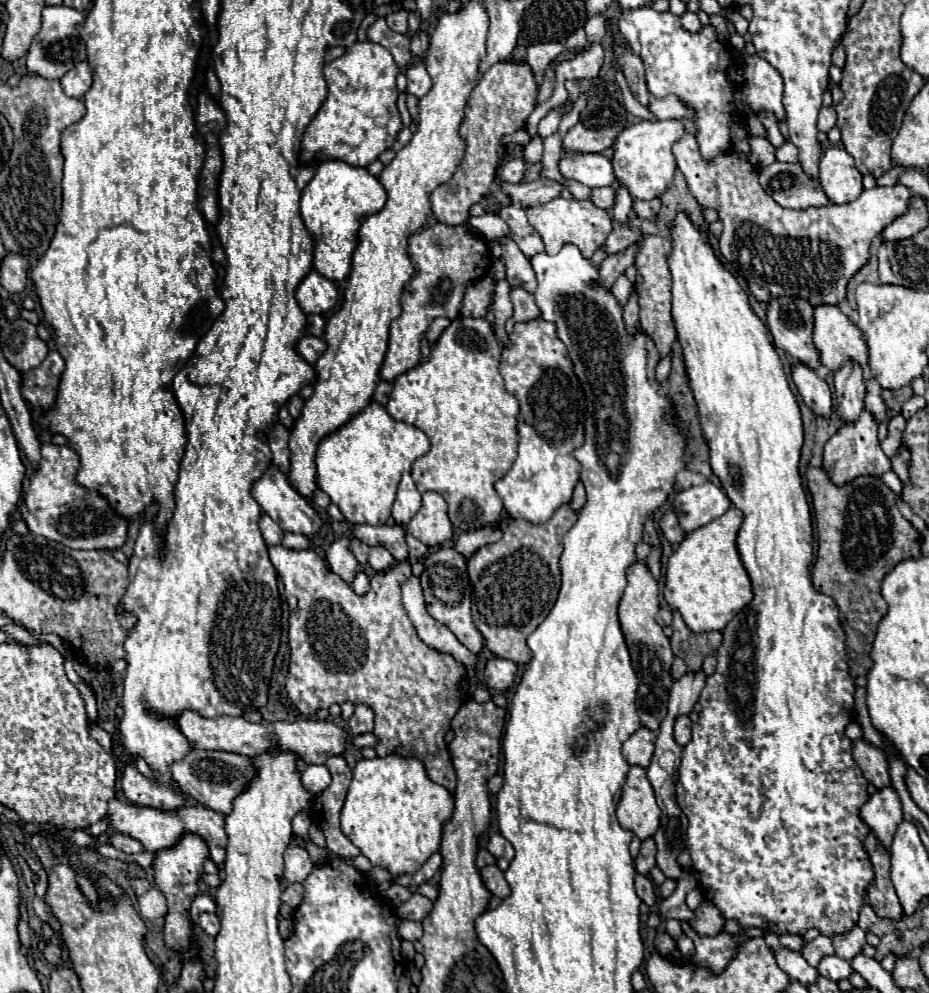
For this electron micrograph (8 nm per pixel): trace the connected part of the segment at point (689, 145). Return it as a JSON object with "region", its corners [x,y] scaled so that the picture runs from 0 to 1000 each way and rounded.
{"region":[[[743,134],[726,146],[726,158],[753,208],[769,210],[777,223],[775,255],[820,305],[829,305],[835,299],[861,299],[874,309],[909,305],[913,283],[936,261],[939,241],[975,215],[982,198],[982,192],[967,184],[962,188],[928,192],[921,202],[911,206],[893,204],[889,208],[855,212],[840,208],[822,194],[816,184],[816,168],[805,158],[779,154],[771,162],[758,162]]]}

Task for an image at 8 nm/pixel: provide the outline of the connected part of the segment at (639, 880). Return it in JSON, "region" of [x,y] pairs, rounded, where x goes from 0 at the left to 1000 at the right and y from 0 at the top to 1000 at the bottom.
{"region":[[[685,881],[685,899],[687,899],[687,903],[689,903],[698,913],[702,913],[702,911],[706,909],[704,893],[702,893],[700,885],[693,883],[693,881]]]}

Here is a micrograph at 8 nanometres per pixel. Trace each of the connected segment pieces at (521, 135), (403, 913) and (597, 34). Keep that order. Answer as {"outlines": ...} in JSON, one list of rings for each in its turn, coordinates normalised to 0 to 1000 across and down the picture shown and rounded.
{"outlines":[[[[562,130],[560,132],[557,132],[555,134],[552,134],[551,136],[545,136],[540,138],[540,145],[545,146],[549,143],[566,147],[571,143],[571,141],[572,138],[568,133],[565,130]]],[[[446,899],[437,909],[433,909],[431,913],[424,913],[424,919],[431,925],[439,925],[439,927],[454,927],[461,919],[465,917],[463,905],[456,901]]],[[[642,15],[642,17],[635,17],[629,25],[631,37],[633,37],[633,45],[635,43],[646,43],[650,35],[652,35],[652,19],[650,15]]]]}

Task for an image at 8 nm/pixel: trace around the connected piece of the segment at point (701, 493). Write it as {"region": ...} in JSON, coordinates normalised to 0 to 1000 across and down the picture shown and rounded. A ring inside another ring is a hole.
{"region":[[[760,484],[756,488],[728,496],[726,509],[734,533],[743,537],[779,519],[786,511],[786,503],[775,490]]]}

